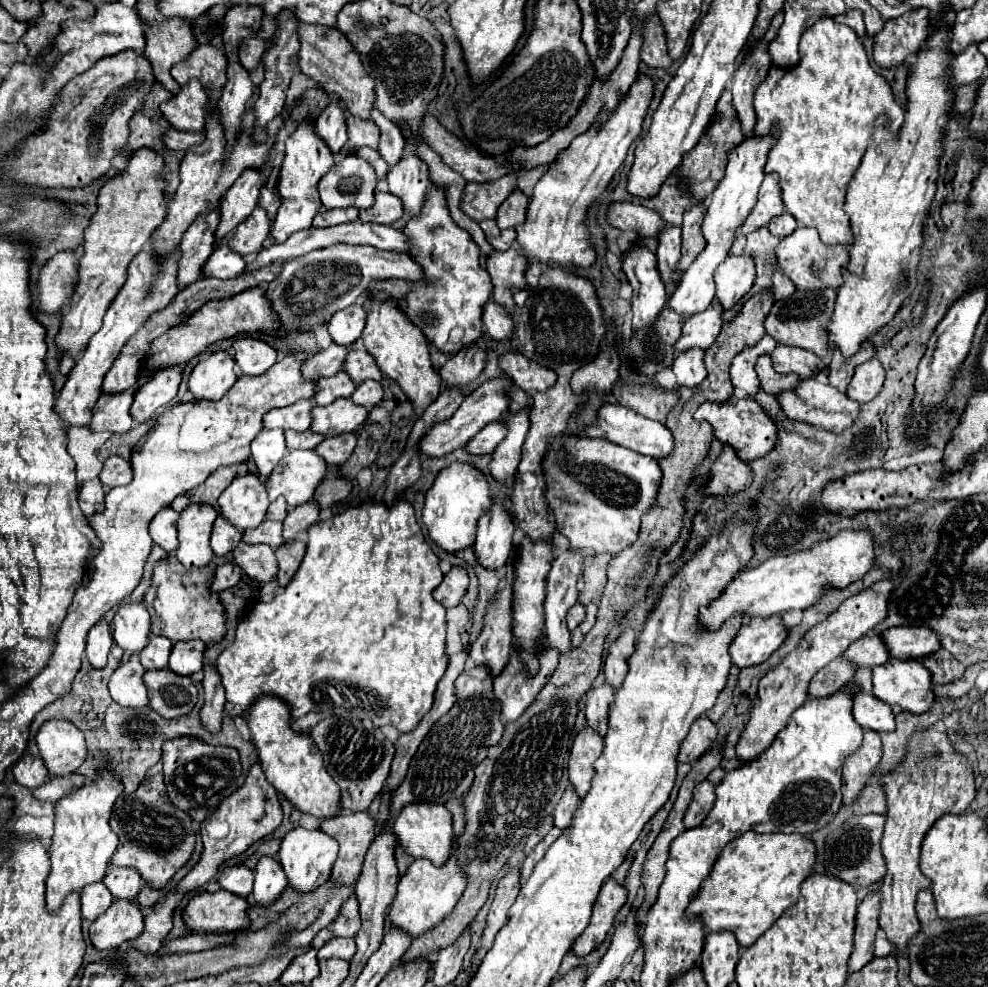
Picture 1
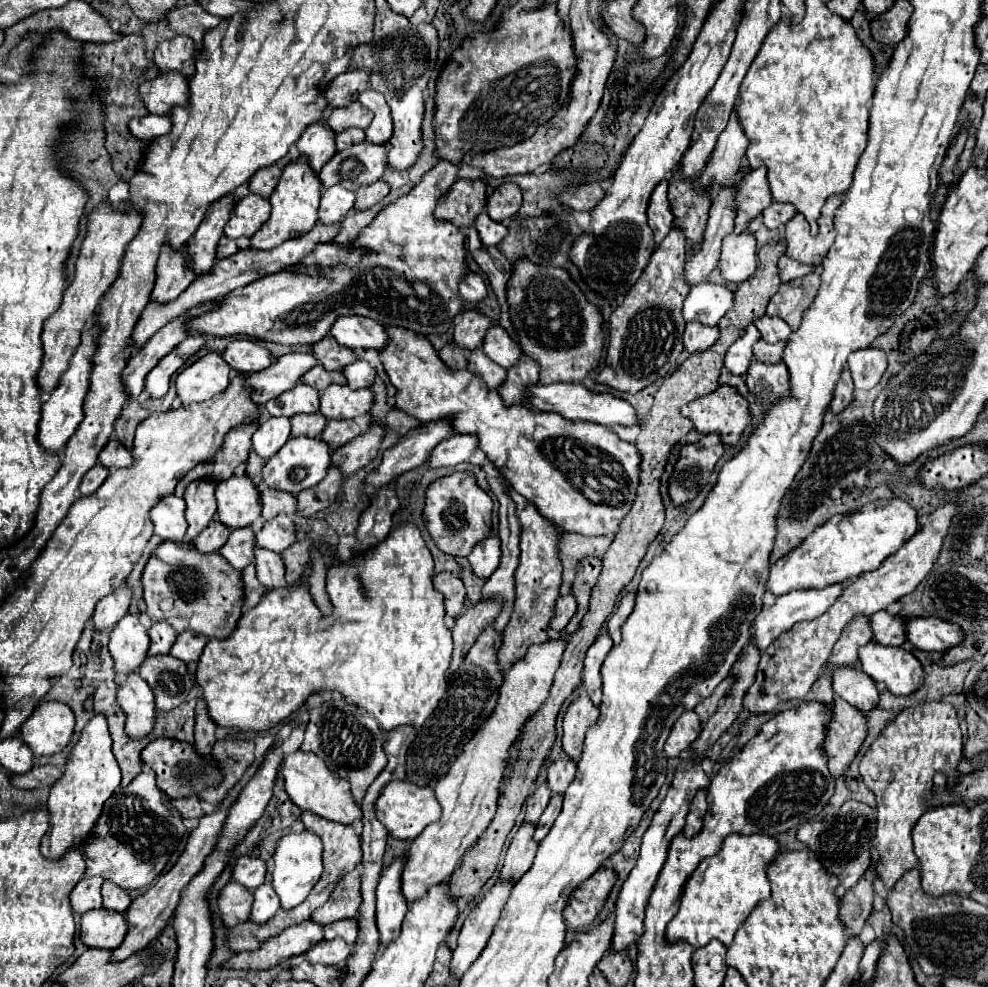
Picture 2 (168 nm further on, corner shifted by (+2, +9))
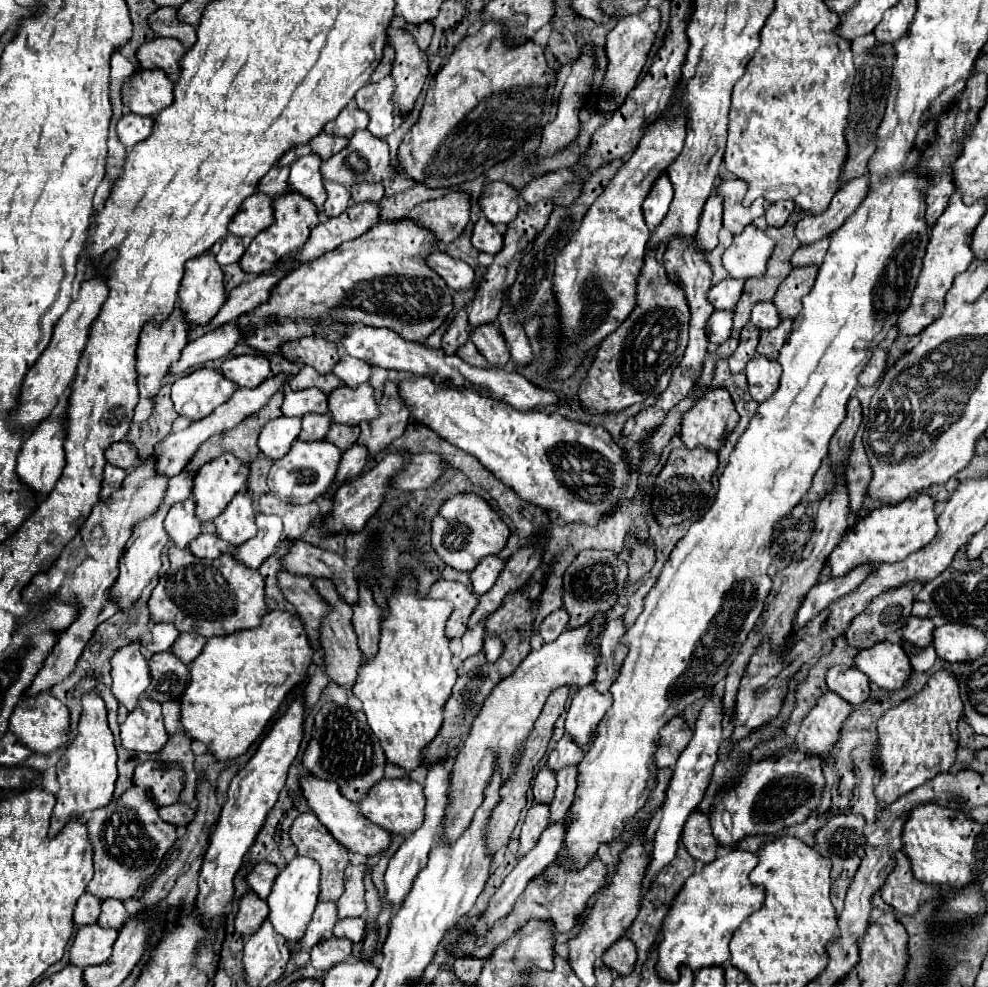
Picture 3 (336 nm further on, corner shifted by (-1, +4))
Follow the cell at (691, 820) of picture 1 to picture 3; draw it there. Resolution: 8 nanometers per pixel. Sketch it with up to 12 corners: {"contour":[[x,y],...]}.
{"contour":[[695,810],[681,842],[703,864],[715,860],[717,840],[707,814]]}

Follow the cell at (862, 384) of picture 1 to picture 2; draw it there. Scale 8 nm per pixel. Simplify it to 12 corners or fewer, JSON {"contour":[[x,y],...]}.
{"contour":[[878,347],[856,351],[848,369],[856,389],[872,389],[886,371]]}

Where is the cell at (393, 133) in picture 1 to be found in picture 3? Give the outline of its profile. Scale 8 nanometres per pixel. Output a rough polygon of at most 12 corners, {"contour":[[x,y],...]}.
{"contour":[[393,80],[367,84],[355,102],[369,114],[367,130],[393,132]]}

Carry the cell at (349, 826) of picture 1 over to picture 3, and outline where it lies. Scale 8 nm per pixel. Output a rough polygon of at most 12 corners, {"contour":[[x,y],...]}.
{"contour":[[313,812],[297,816],[291,842],[321,866],[321,902],[343,894],[349,852]]}

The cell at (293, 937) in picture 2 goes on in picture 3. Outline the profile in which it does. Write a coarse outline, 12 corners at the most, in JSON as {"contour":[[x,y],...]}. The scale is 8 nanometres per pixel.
{"contour":[[319,902],[307,924],[301,950],[331,938],[337,922],[335,902]]}

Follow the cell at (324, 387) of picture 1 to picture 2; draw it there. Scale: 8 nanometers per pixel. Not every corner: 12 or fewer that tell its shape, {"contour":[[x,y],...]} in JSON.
{"contour":[[314,365],[300,383],[324,391],[332,383],[346,385],[340,371]]}

